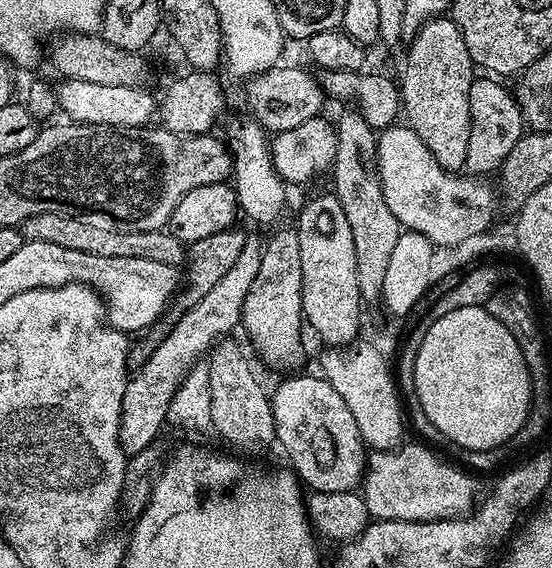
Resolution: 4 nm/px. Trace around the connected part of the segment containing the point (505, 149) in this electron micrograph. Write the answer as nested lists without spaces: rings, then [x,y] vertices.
[[[476,78],[468,90],[468,110],[470,111],[470,133],[468,134],[468,158],[465,171],[474,178],[486,178],[489,172],[497,173],[504,158],[512,151],[512,146],[520,142],[524,135],[522,108],[515,93],[505,88],[498,78]]]

